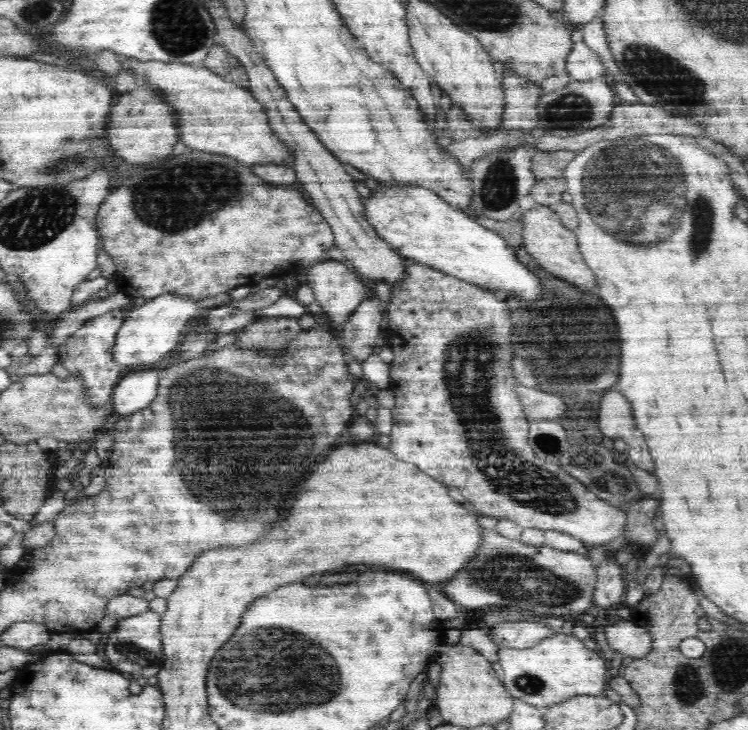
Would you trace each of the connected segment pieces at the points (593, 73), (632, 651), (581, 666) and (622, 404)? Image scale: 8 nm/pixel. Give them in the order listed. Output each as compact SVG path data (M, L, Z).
M582 41L574 43L570 48L564 72L572 81L589 81L605 77L602 61Z
M606 616L601 624L606 632L606 639L610 647L620 655L630 655L634 659L643 658L652 652L654 637L652 631L636 621L621 620L616 617Z
M562 631L553 632L553 634L542 638L538 644L531 648L502 648L499 650L499 657L498 662L504 670L504 675L500 680L506 693L534 707L548 706L548 704L568 700L568 698L576 695L601 695L604 693L608 665L600 649L590 650L590 648L586 648L584 642L574 634L568 636L568 634L562 634Z
M616 390L606 391L598 409L598 425L607 442L614 438L623 438L629 444L630 460L640 469L652 473L655 462L648 452L644 435L638 430L630 404Z

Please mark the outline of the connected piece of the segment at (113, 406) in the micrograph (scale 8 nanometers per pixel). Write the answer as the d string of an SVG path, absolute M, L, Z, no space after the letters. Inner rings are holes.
M156 370L139 371L121 377L111 396L110 413L116 412L116 416L124 418L150 406L150 402L156 398L156 388L158 388Z

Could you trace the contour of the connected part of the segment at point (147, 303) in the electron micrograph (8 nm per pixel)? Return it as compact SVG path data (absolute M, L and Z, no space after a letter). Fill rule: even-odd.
M172 295L137 301L126 310L125 318L120 328L116 330L116 336L110 348L112 360L120 368L153 367L158 360L164 360L174 350L178 340L182 340L186 324L203 312L197 307L196 301Z

